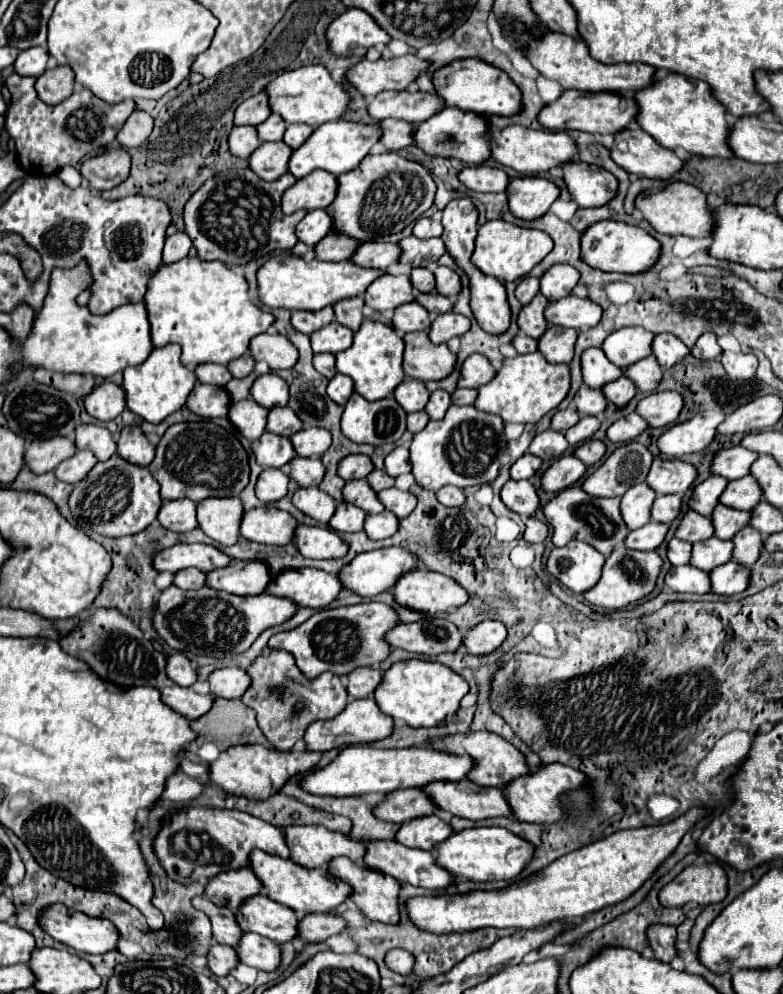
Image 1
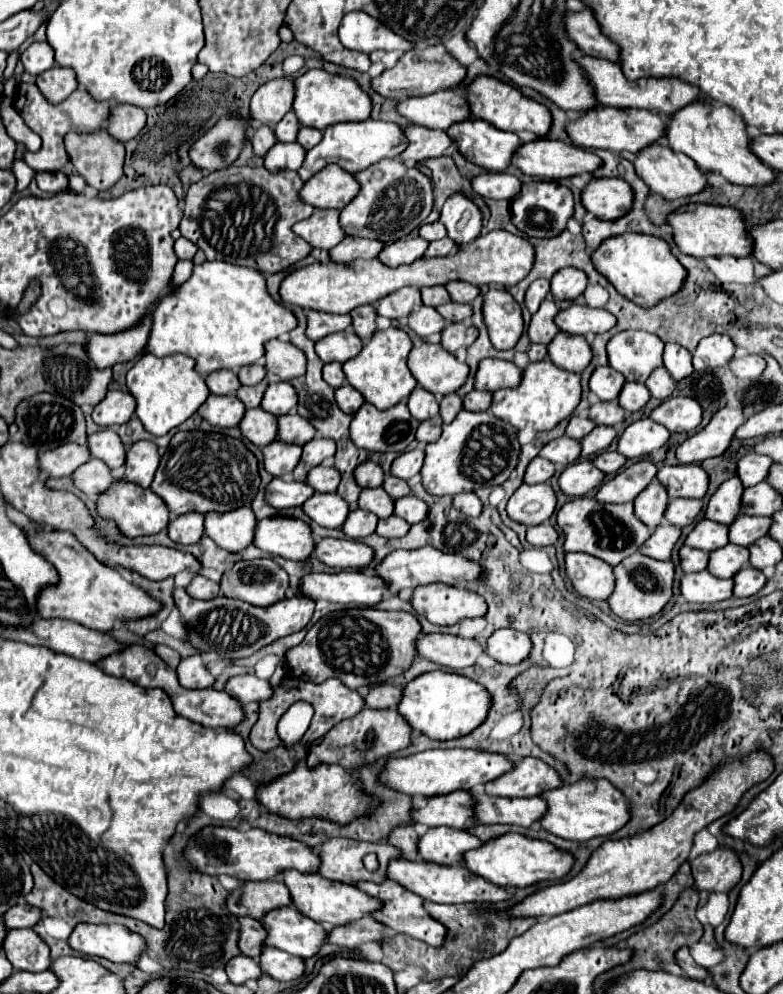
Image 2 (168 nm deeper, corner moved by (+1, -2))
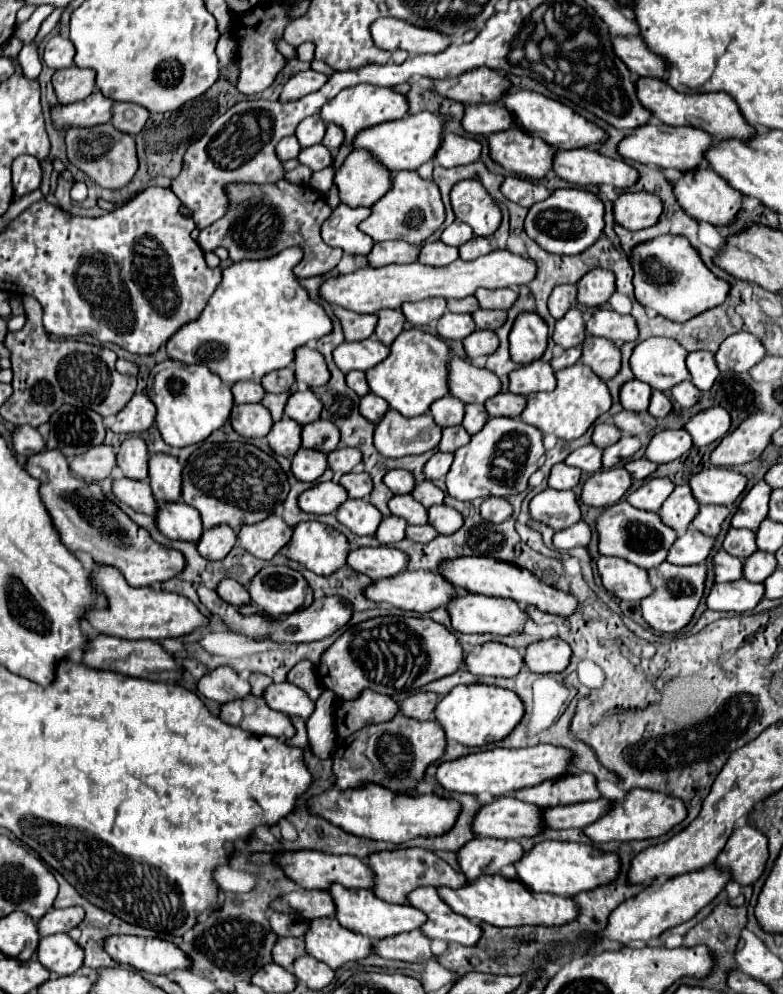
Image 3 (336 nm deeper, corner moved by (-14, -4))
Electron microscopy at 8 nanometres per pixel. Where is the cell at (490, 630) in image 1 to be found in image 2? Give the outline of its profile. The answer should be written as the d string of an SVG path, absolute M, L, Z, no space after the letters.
M499 629L487 639L485 653L501 663L517 665L529 657L531 647L533 643L527 633L517 629Z

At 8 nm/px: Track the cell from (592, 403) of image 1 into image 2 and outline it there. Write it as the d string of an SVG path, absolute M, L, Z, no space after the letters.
M599 401L591 405L589 419L597 425L619 425L625 421L625 411L619 407L617 401Z

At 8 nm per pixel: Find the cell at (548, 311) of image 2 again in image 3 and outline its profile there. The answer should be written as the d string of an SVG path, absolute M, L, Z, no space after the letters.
M568 309L568 313L556 321L552 339L562 349L568 349L568 347L580 345L584 341L584 335L586 335L586 331L584 331L582 313L578 309Z

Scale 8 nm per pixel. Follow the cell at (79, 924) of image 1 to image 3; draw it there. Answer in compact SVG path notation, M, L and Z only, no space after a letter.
M112 935L106 937L102 943L104 951L122 965L130 965L136 971L144 971L144 973L156 973L156 975L164 975L172 969L188 969L188 957L184 955L182 949L178 949L174 943L160 939L160 937L136 937L136 935Z

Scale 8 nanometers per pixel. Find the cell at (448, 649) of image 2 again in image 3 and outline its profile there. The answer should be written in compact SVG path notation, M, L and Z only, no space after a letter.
M488 641L480 645L480 651L468 651L464 665L474 675L490 677L514 677L522 667L522 655L504 643Z

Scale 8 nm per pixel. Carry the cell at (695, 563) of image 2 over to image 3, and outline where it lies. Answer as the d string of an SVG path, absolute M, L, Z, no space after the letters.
M726 551L712 553L712 565L714 565L714 579L720 581L736 581L742 577L742 563L738 557L732 557Z

